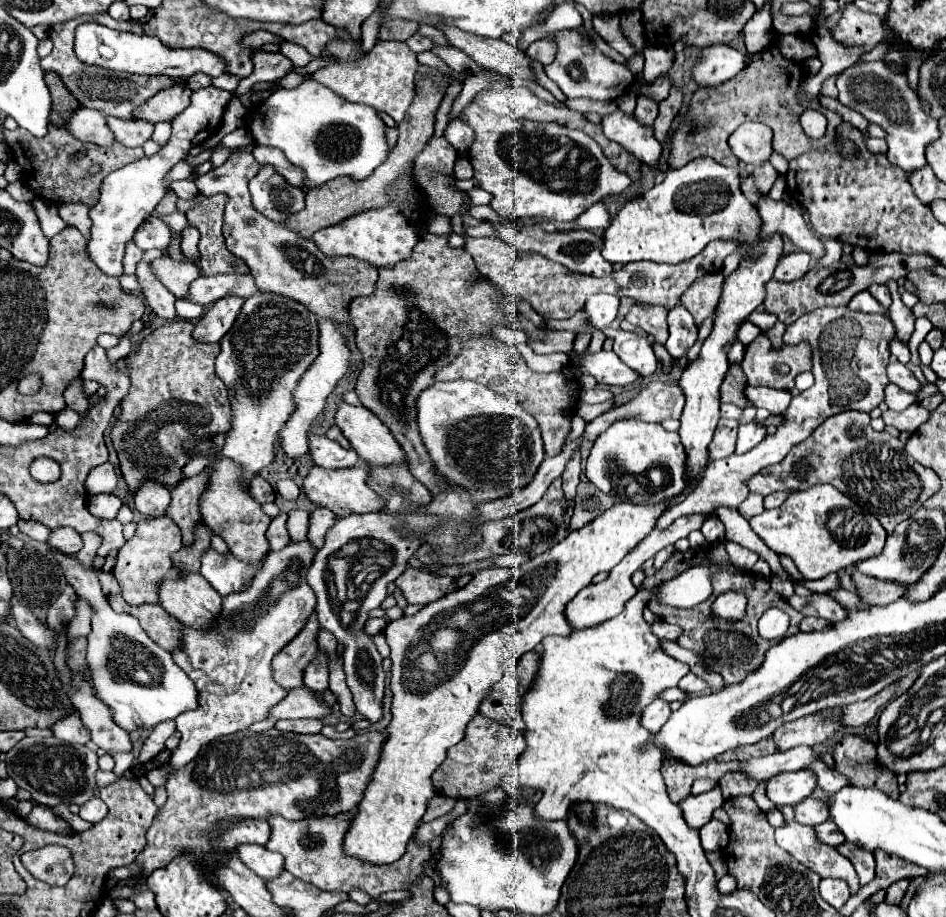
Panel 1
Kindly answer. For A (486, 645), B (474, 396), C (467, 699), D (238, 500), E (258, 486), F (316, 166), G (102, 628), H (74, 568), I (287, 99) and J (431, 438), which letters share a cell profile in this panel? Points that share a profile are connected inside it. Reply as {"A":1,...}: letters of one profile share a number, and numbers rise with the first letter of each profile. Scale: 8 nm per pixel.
{"A":1,"B":2,"C":1,"D":3,"E":4,"F":5,"G":6,"H":6,"I":5,"J":2}

